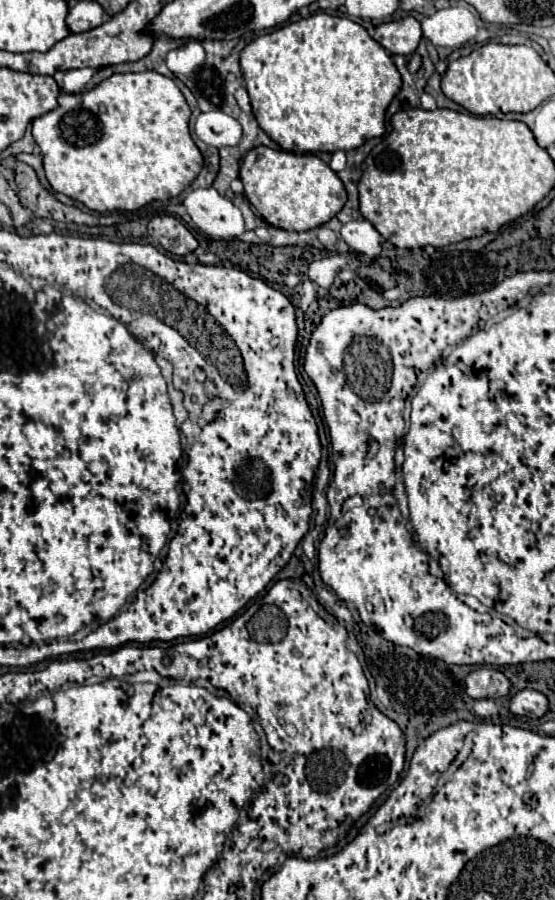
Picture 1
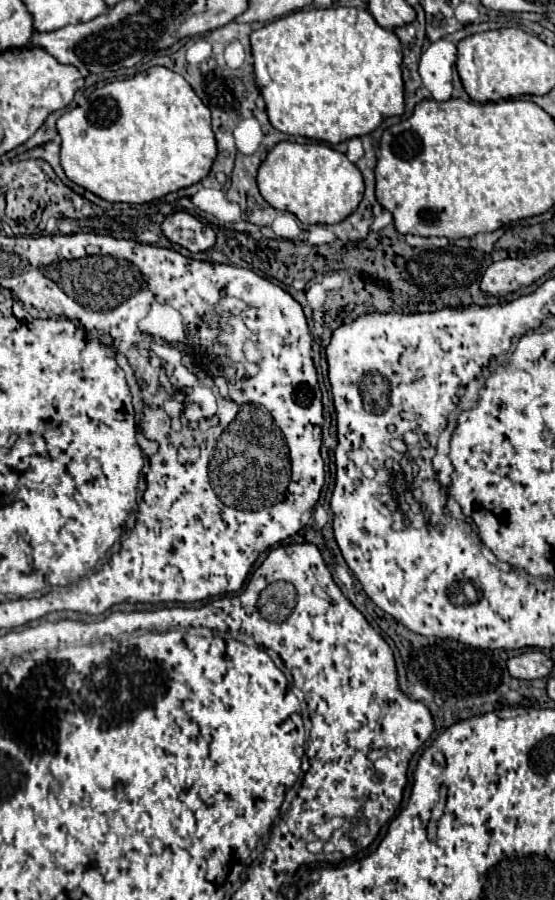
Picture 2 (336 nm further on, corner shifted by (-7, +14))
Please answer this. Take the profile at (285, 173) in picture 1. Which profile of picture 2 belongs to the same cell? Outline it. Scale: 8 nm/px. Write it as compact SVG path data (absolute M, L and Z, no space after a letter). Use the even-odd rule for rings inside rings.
M277 143L259 167L257 185L263 199L279 211L293 213L305 225L333 225L357 209L363 197L361 171L345 157L321 143Z

